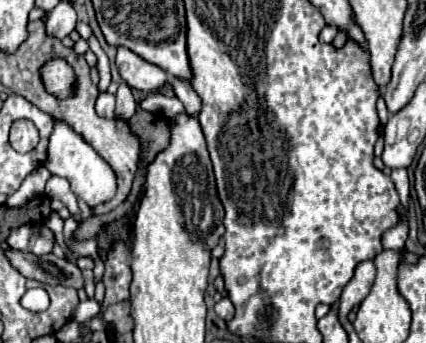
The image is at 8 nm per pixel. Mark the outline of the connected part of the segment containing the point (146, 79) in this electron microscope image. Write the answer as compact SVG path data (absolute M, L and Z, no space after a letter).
M119 47L117 51L117 69L121 79L131 87L143 93L157 91L163 83L167 83L167 73L153 63L147 63L127 47Z

